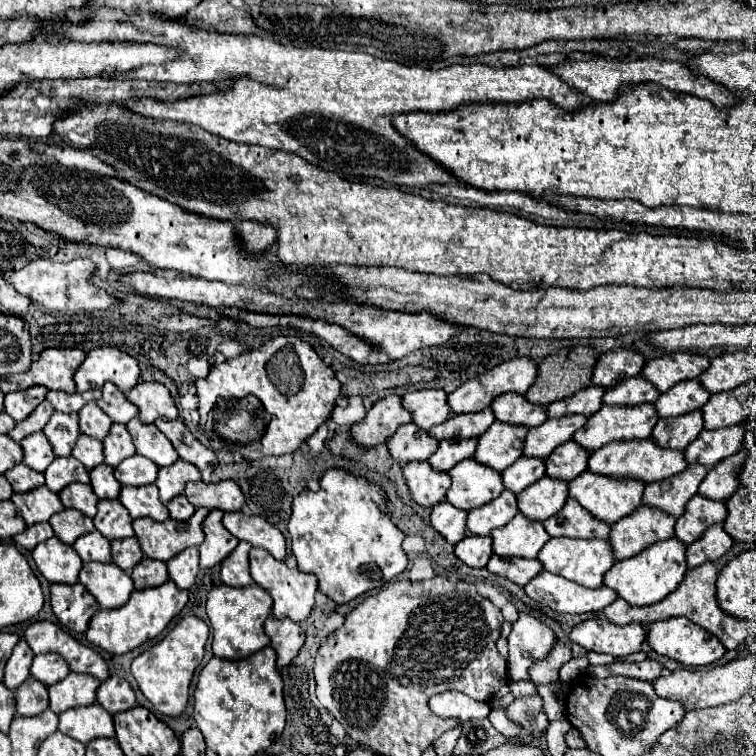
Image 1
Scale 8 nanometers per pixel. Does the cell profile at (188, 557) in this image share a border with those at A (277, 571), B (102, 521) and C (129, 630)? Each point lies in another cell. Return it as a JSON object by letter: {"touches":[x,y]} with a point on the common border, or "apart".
{"A":"apart","B":"apart","C":{"touches":[177,585]}}

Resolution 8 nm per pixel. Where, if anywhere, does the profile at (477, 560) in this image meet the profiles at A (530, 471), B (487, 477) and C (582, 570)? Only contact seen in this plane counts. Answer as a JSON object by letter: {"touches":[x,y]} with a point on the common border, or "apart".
{"A":"apart","B":"apart","C":"apart"}

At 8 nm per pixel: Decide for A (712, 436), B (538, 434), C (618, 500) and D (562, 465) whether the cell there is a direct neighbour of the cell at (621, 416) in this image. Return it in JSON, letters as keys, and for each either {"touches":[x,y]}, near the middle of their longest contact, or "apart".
{"A":"apart","B":{"touches":[579,427]},"C":"apart","D":{"touches":[581,445]}}

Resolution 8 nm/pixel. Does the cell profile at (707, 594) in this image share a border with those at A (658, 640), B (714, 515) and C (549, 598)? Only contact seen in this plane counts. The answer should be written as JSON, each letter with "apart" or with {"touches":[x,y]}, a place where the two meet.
{"A":{"touches":[694,623]},"B":"apart","C":{"touches":[608,605]}}

